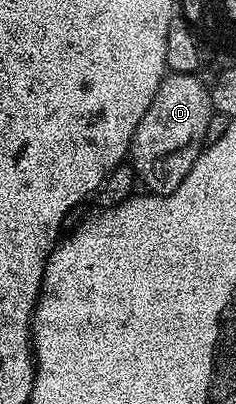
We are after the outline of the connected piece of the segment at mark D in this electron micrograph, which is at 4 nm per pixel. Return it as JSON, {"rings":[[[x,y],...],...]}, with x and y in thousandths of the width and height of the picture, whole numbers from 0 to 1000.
{"rings":[[[822,181],[703,186],[606,295],[576,309],[547,396],[568,438],[627,478],[716,483],[758,465],[860,369],[903,270],[898,235],[839,193]]]}

